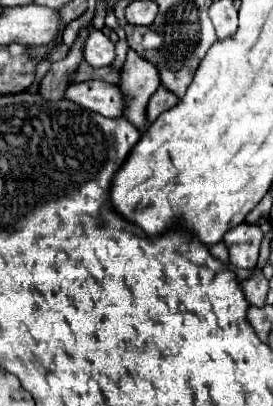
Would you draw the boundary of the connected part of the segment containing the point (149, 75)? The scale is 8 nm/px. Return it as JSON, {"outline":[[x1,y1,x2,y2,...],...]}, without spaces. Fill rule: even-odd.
{"outline":[[128,48,126,62,120,72,118,88,124,96,124,118,134,126,146,126,146,102,160,88,160,72,154,64,140,58]]}

